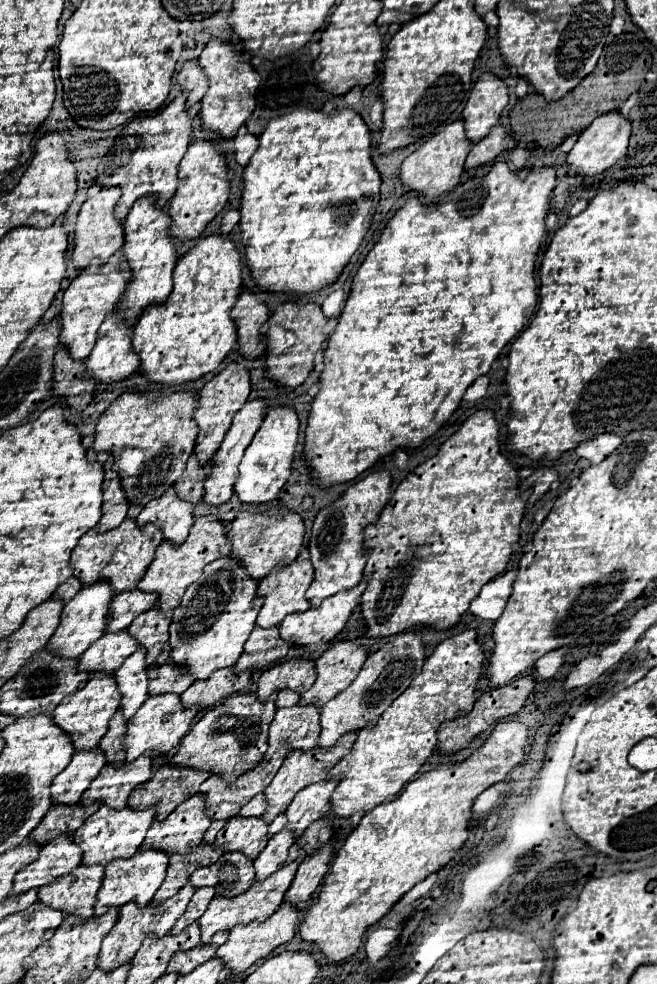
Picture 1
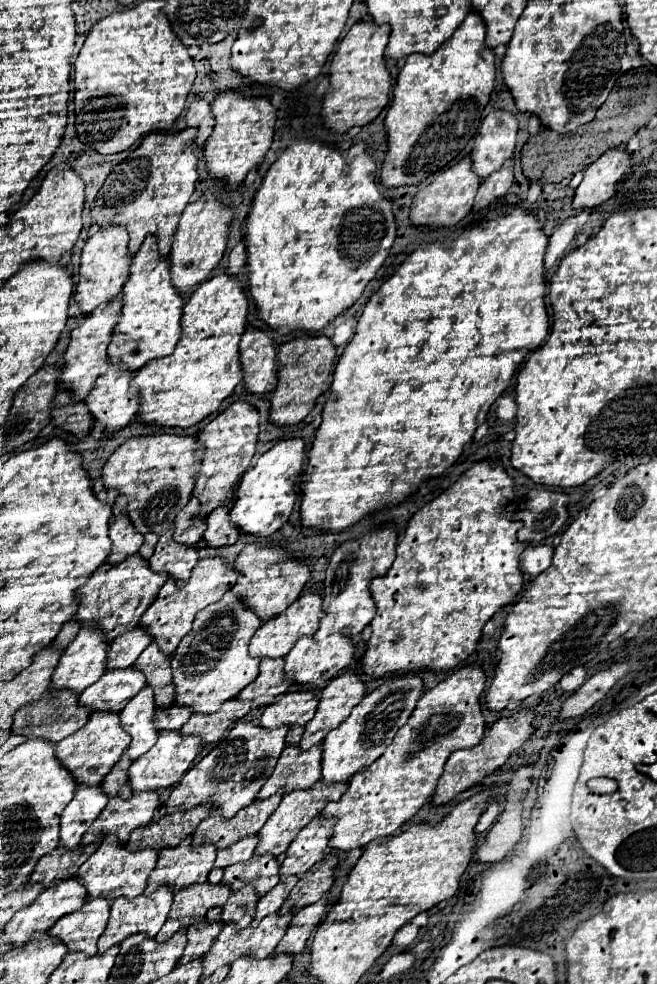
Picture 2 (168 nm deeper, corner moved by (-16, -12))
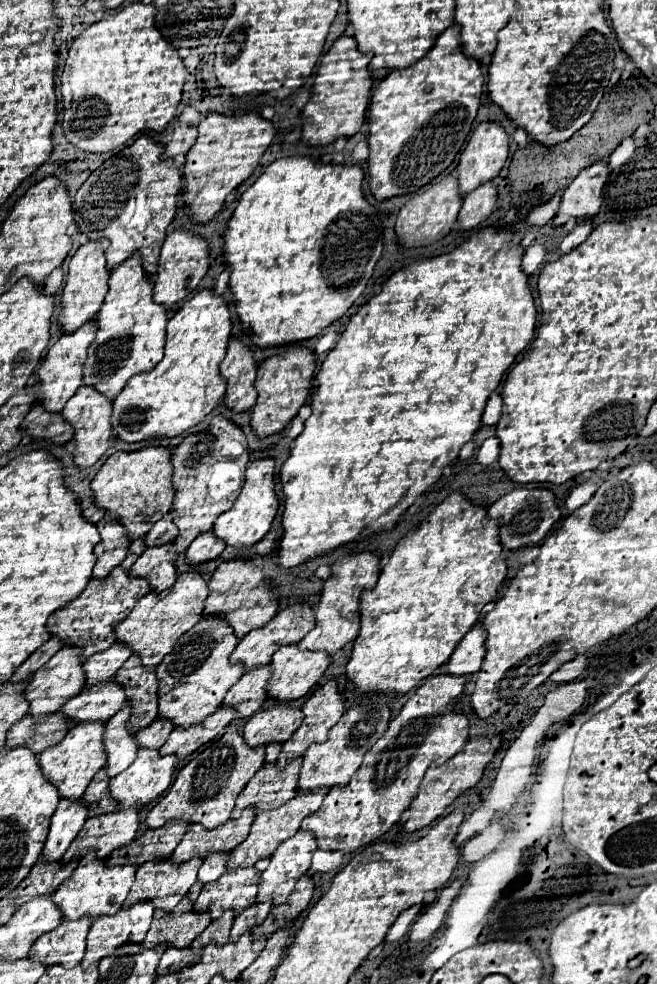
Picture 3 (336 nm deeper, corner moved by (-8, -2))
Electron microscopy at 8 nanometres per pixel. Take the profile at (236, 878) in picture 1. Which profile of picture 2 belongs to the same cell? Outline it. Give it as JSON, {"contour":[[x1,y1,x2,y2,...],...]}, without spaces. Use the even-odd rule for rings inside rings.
{"contour":[[246,886,246,888,240,888,236,892,232,892,226,900,224,906,216,906,216,908,210,908,206,918,212,922,212,920,222,920,222,922,236,922,240,928,246,928,252,924,254,920,254,914,256,914,256,890,254,886]]}

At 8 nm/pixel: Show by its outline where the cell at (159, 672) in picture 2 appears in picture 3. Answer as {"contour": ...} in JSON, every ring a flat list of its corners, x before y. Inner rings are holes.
{"contour":[[132,654,124,666,116,672,114,682,120,684,126,692,132,714,126,722,130,734,136,734,144,726,150,726,158,718,156,710,156,674,140,666,140,658]]}

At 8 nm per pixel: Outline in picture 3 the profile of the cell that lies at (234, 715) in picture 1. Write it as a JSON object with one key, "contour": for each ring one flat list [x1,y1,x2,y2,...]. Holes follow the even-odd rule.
{"contour":[[230,728,220,740,210,742,204,746,202,752,198,752,188,766,184,766,168,792,154,804,154,808,146,816,148,828,162,828,168,820,180,818,188,824,198,822,206,830,222,826,234,808,234,802,238,794,244,790,244,786,250,782,250,778,262,768,264,764,264,746,252,750,250,746,244,746,242,734,234,728]]}

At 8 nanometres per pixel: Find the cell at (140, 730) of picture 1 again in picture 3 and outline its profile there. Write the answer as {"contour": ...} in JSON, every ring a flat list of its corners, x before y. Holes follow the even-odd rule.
{"contour":[[138,750,138,758,132,762,132,766,128,766,128,770,124,770,124,774,118,774,116,778,110,780,110,796,118,802,118,806,124,808,142,808,152,804,154,800,158,800,168,786,172,784,172,776,176,772,178,760,176,756,160,756,158,750]]}

